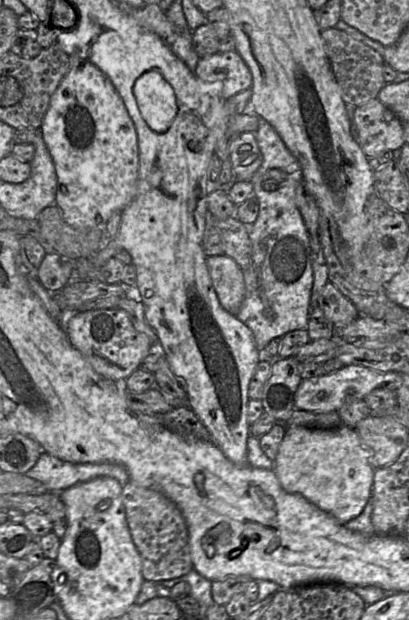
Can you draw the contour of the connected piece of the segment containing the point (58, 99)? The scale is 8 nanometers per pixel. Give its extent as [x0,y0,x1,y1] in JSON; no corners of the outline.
[39,55,139,229]

